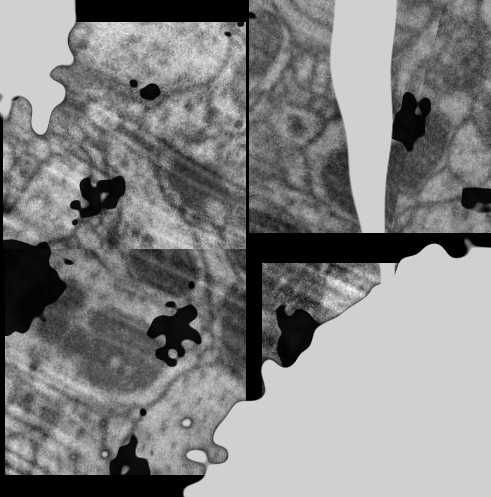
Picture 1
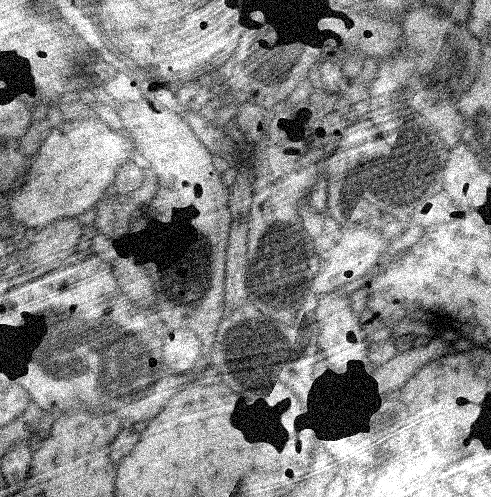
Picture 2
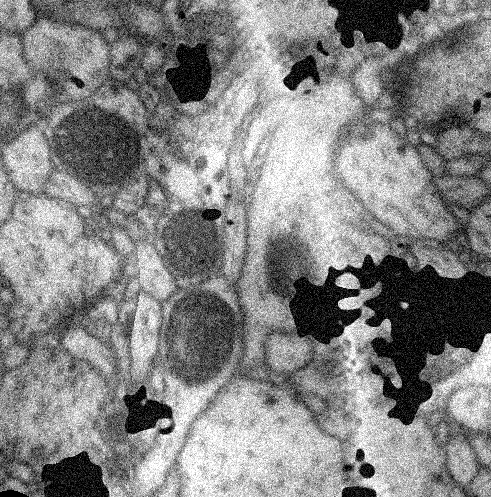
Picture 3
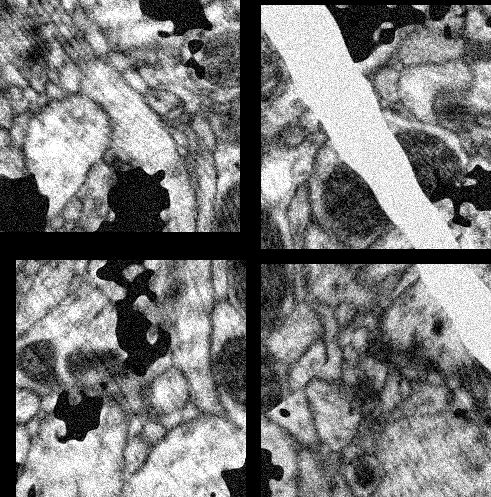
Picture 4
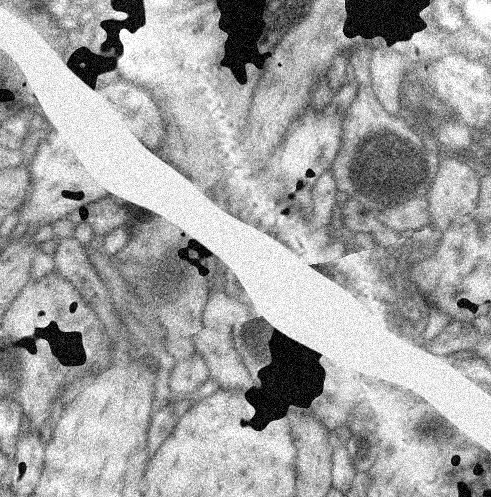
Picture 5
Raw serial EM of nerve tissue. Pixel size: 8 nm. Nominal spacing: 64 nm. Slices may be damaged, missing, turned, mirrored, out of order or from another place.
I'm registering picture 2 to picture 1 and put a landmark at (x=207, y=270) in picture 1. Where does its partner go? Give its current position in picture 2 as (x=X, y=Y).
(x=221, y=292)

